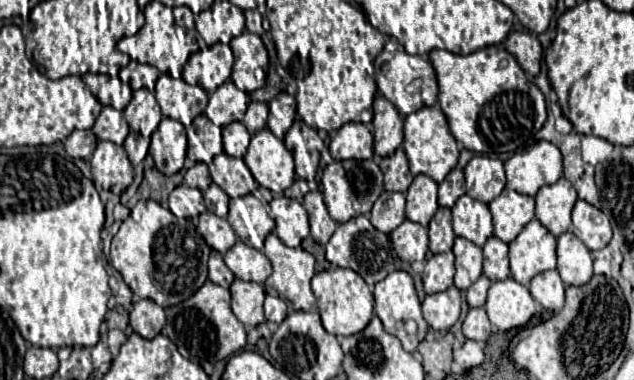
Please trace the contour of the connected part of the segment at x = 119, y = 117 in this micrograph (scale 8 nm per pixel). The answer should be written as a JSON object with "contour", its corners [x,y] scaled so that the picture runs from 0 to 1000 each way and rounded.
{"contour":[[[166,279],[144,337],[156,368],[172,368],[181,379],[194,379],[203,353],[203,326],[194,311],[194,295],[181,289],[178,279]]]}

